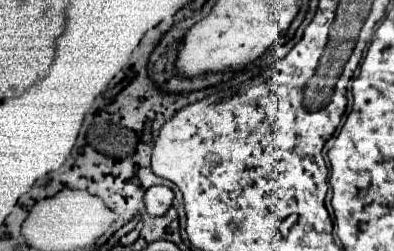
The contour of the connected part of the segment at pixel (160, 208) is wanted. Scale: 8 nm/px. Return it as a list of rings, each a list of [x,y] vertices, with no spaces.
[[[152,186],[146,190],[144,194],[144,204],[146,204],[146,210],[148,214],[152,216],[162,216],[168,212],[170,204],[172,204],[172,190],[168,186]]]

